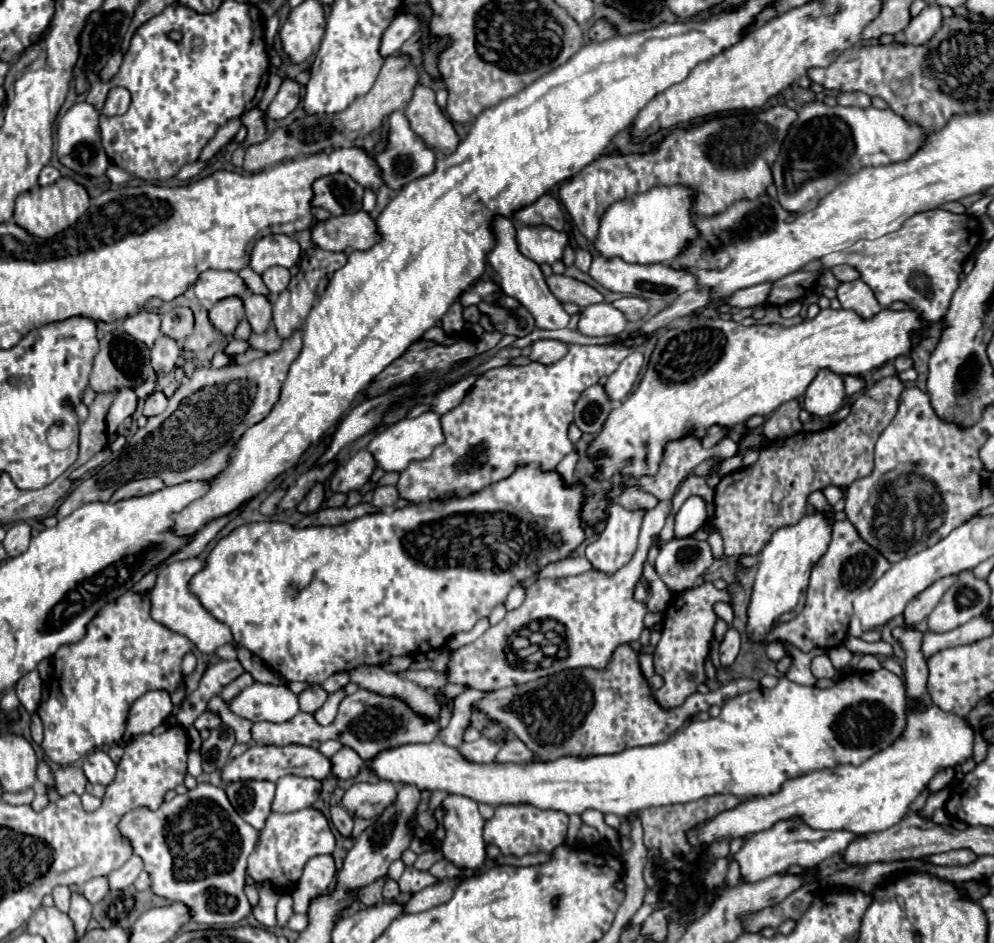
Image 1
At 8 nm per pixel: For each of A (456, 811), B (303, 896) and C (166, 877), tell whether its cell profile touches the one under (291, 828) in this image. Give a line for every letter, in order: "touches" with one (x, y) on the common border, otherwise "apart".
A: apart
B: touches (303, 868)
C: touches (249, 855)

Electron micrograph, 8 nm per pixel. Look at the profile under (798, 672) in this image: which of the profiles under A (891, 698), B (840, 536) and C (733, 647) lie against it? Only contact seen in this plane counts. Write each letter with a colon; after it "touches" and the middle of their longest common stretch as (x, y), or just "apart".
A: touches (796, 682)
B: touches (795, 646)
C: apart

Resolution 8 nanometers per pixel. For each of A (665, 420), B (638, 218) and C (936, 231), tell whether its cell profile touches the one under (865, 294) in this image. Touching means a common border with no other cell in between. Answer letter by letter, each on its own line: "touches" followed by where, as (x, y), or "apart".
A: touches (859, 314)
B: apart
C: touches (871, 292)

